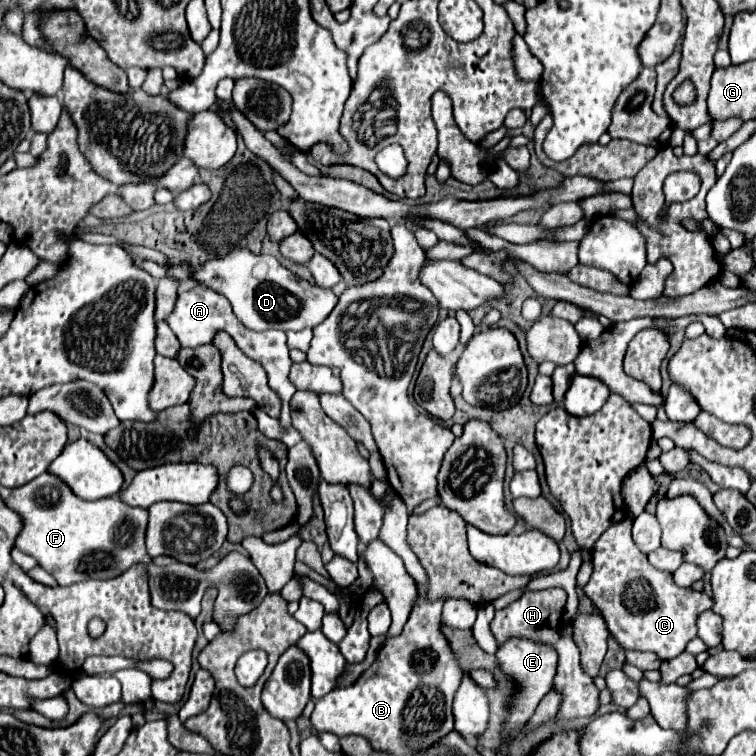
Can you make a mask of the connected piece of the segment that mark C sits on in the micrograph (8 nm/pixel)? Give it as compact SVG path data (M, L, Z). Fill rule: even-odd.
M622 520L612 524L594 544L592 552L592 562L594 562L594 572L590 582L584 586L584 594L594 602L594 606L604 614L612 638L618 642L622 650L646 650L658 654L662 660L676 658L678 654L684 652L686 644L696 636L696 618L712 608L712 598L706 596L704 592L696 592L694 588L682 588L676 586L672 580L672 572L656 570L644 552L638 550L630 536L632 520Z

